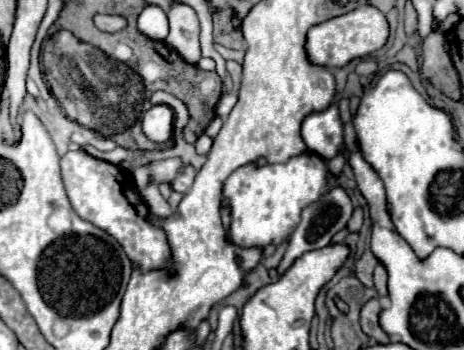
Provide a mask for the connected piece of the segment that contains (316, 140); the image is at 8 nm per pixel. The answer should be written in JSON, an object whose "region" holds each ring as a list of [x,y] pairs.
{"region":[[[331,104],[323,112],[309,114],[301,124],[301,136],[309,152],[321,158],[333,158],[339,148],[343,148],[343,124],[337,104]]]}

